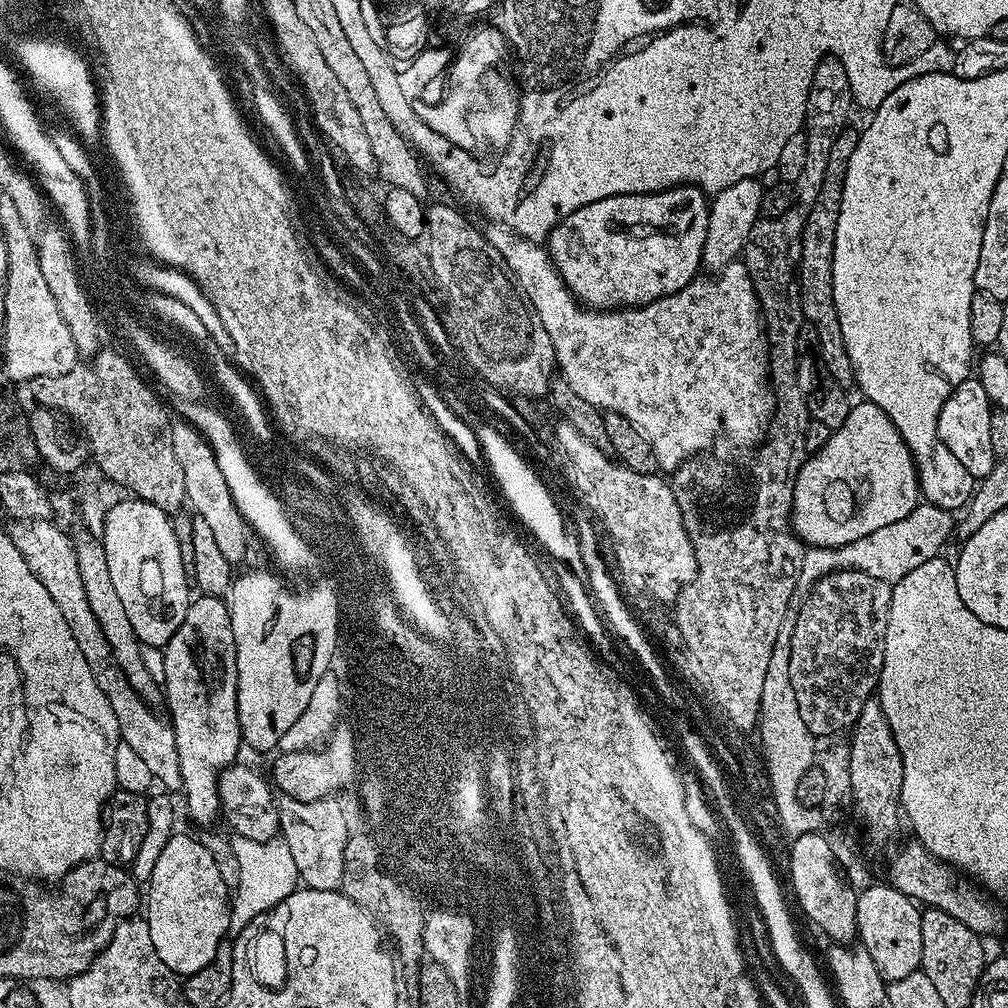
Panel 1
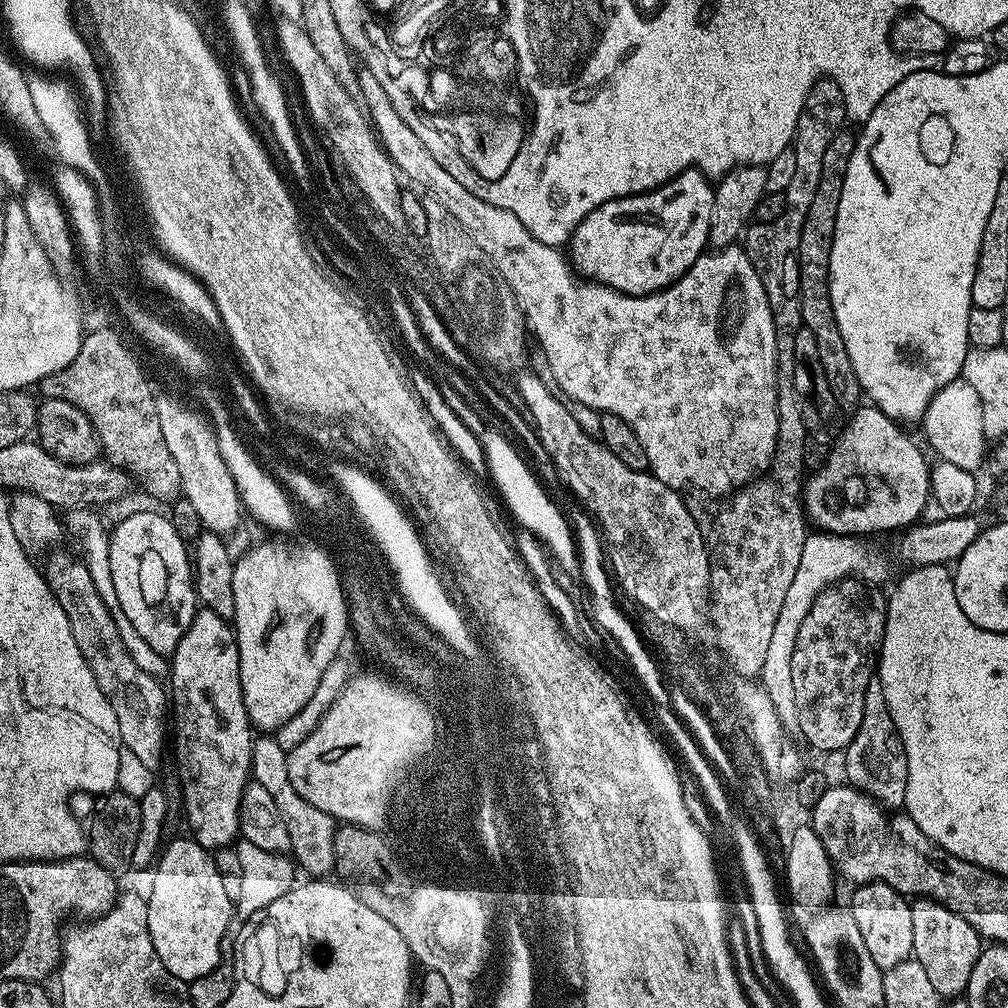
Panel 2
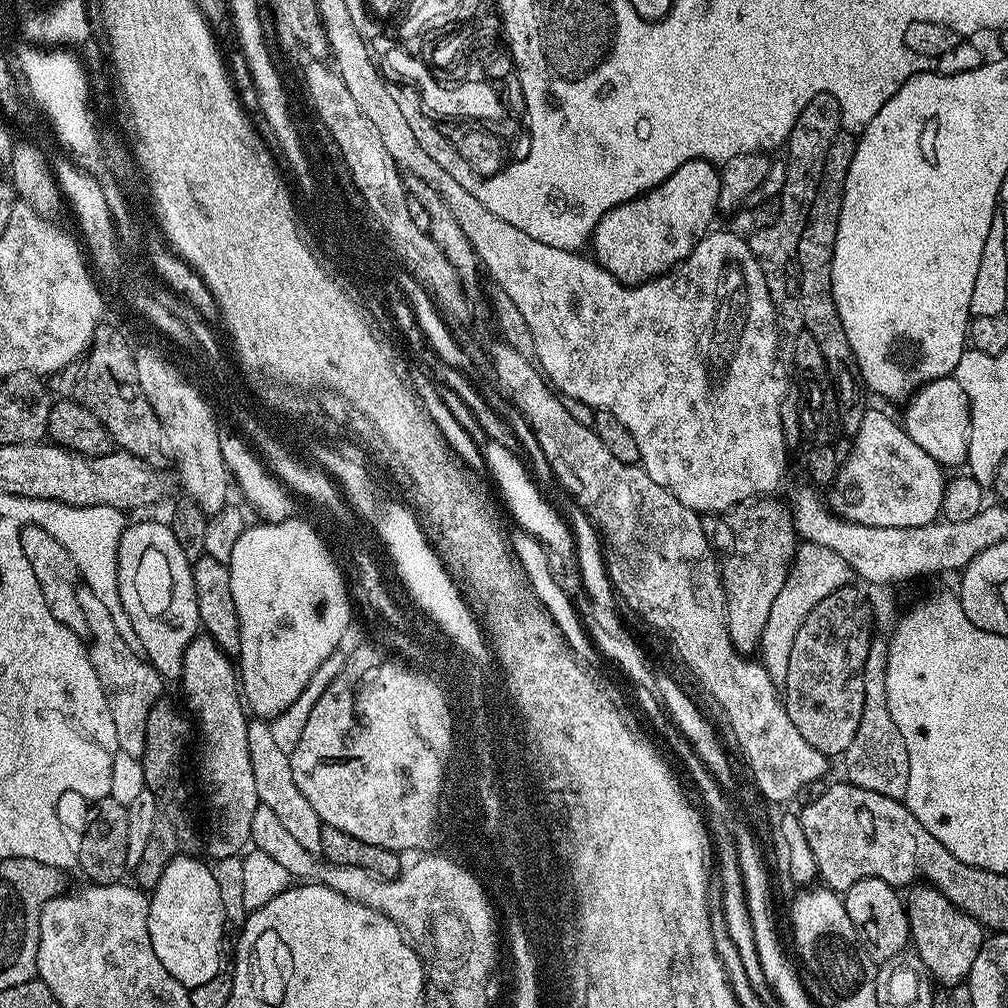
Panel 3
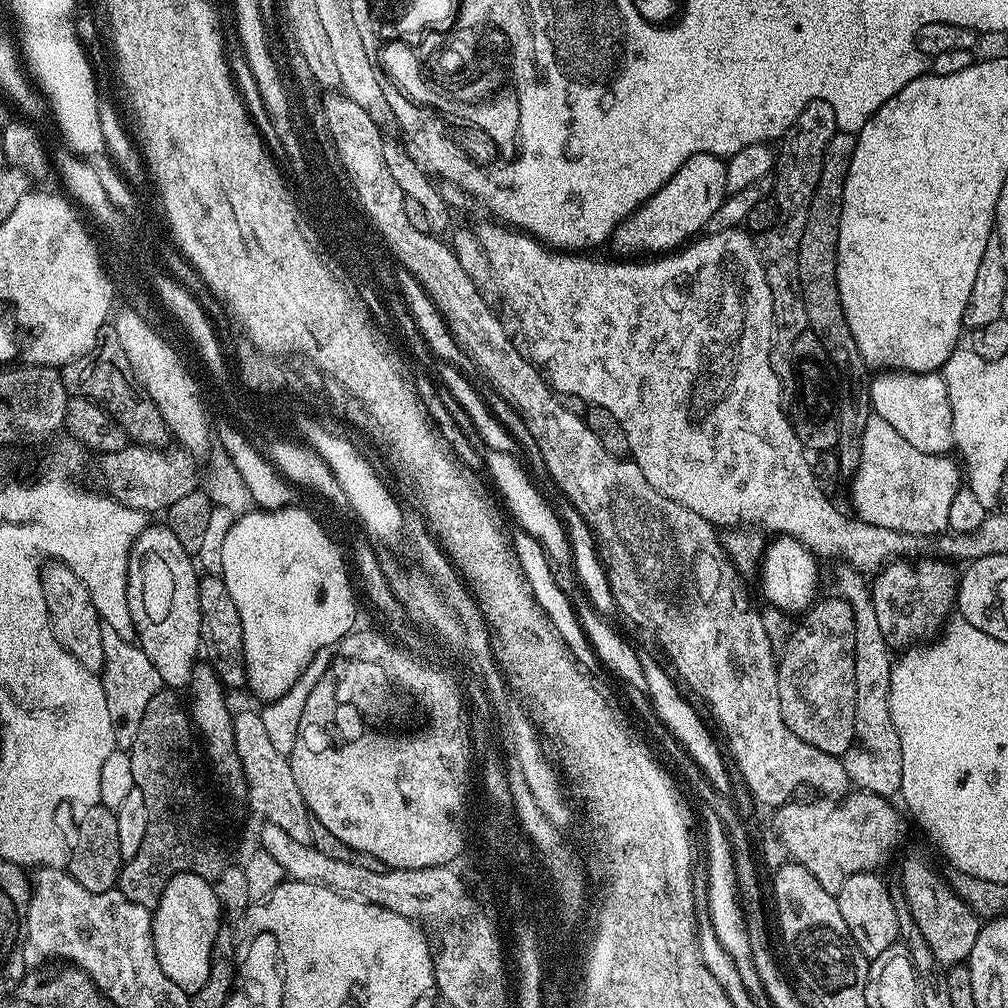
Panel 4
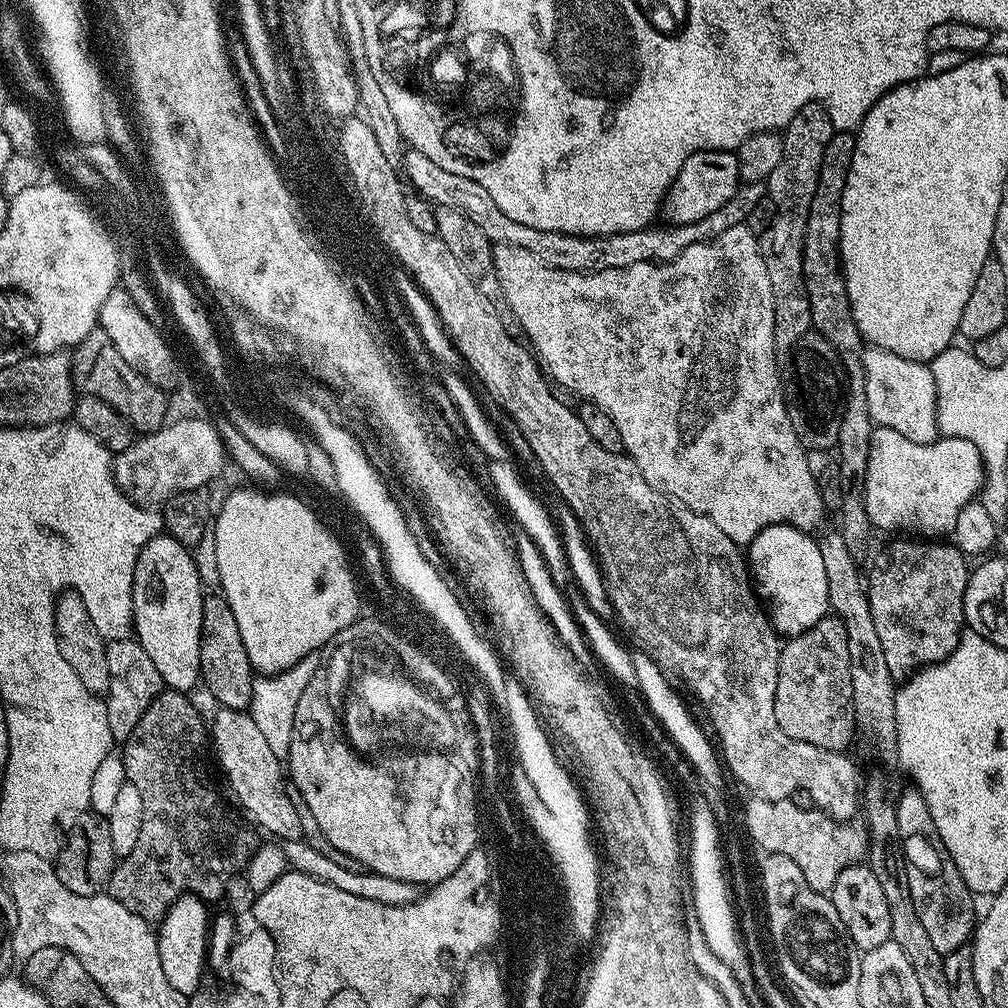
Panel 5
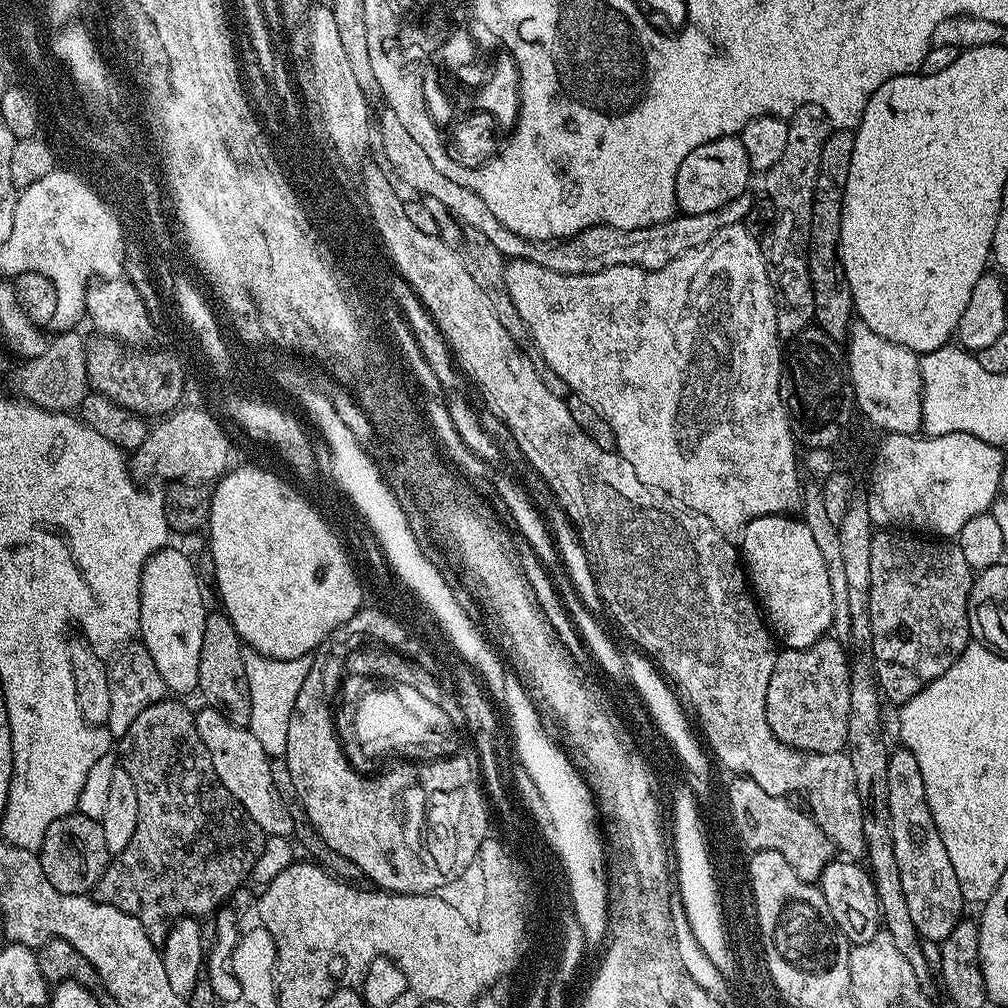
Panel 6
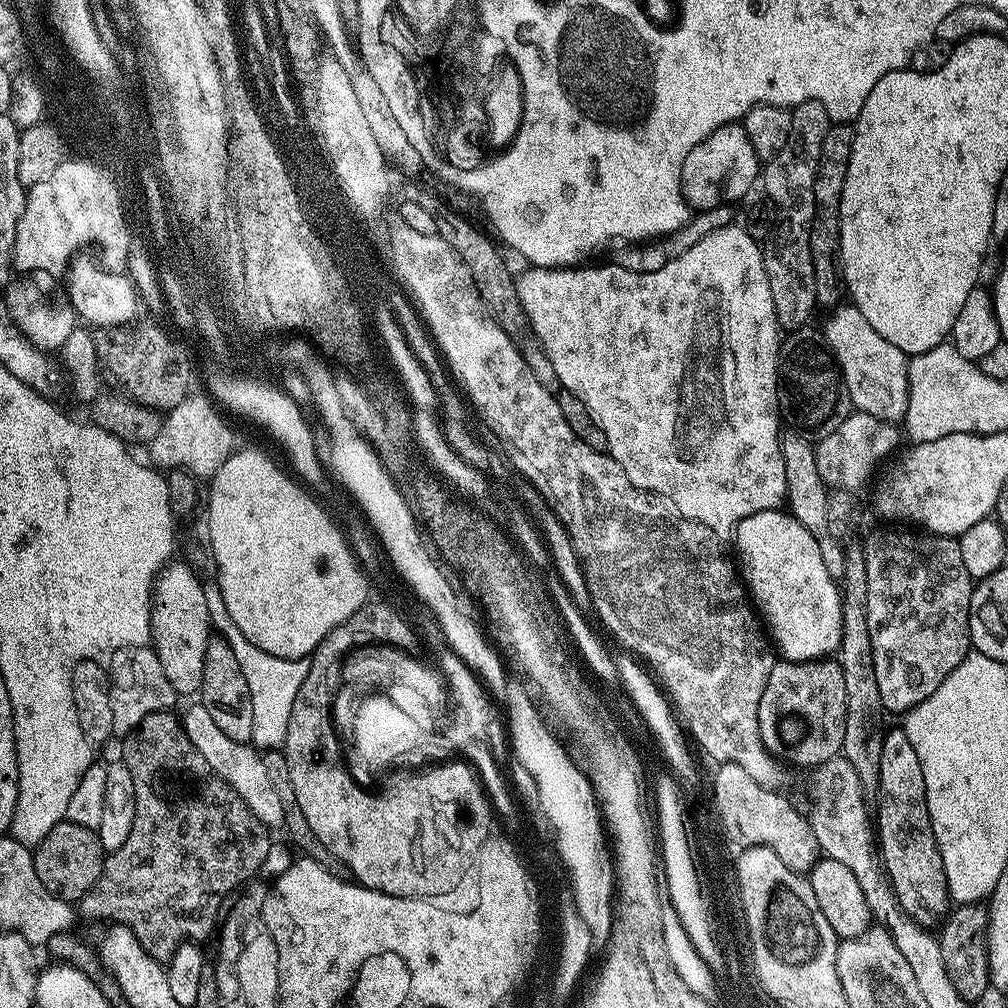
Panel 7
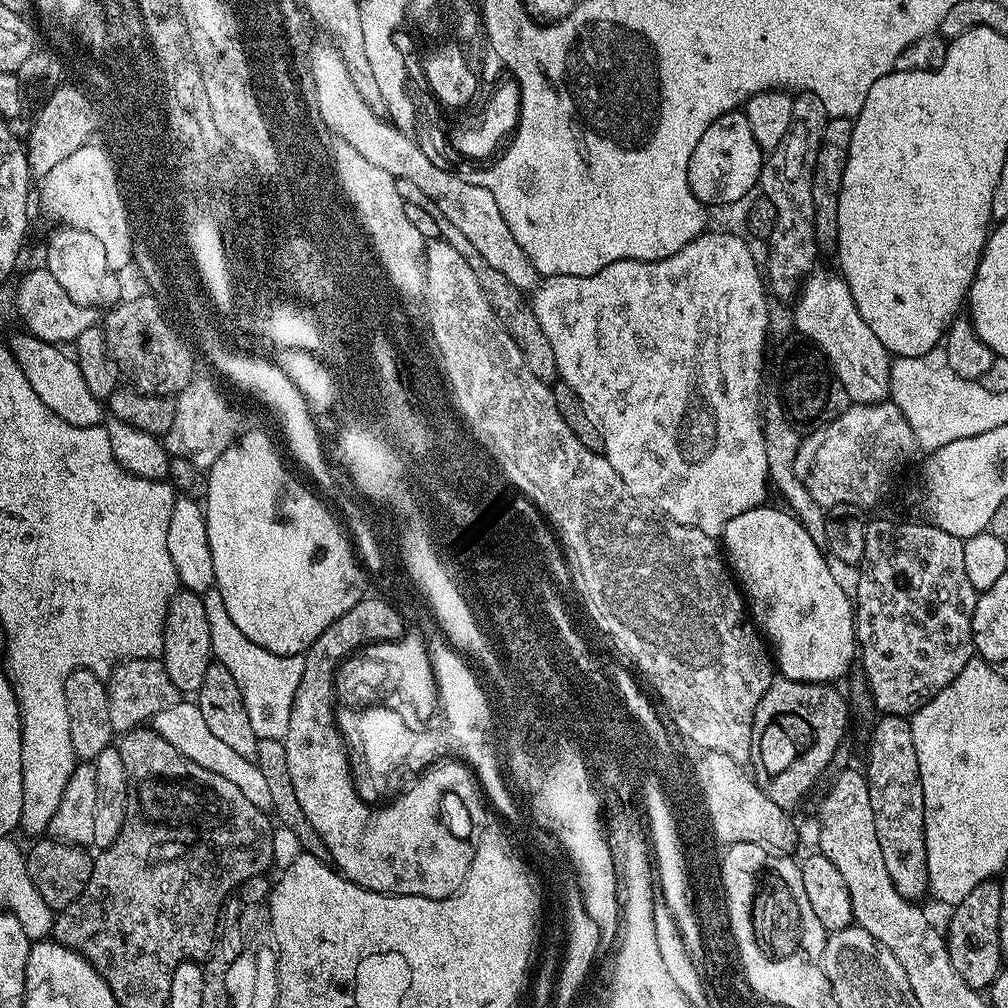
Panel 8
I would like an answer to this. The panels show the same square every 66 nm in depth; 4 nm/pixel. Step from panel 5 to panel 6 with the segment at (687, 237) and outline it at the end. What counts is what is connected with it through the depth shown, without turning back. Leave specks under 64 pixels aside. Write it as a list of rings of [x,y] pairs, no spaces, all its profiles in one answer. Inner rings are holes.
[[[385,107],[383,111],[384,113],[380,116],[380,148],[384,151],[385,162],[383,161],[383,163],[387,165],[391,175],[397,181],[400,179],[406,187],[413,188],[416,191],[413,193],[417,197],[429,196],[435,198],[437,202],[442,202],[442,206],[446,206],[446,210],[450,210],[450,214],[454,214],[454,218],[458,218],[466,226],[474,226],[474,230],[485,234],[501,256],[507,259],[533,260],[536,265],[546,266],[555,273],[567,276],[600,273],[612,266],[626,265],[633,265],[635,268],[642,268],[647,272],[657,272],[664,266],[668,266],[674,258],[684,254],[686,250],[700,248],[718,230],[743,223],[746,214],[750,212],[756,201],[755,197],[747,192],[734,198],[731,202],[726,202],[717,210],[706,211],[703,214],[676,214],[666,223],[657,221],[652,227],[639,227],[632,230],[598,226],[590,227],[563,241],[550,243],[549,241],[526,240],[502,226],[482,198],[478,197],[478,194],[474,194],[474,190],[470,190],[466,186],[458,186],[458,182],[450,182],[450,178],[446,178],[446,174],[439,172],[434,166],[434,162],[430,162],[430,158],[426,158],[422,146],[418,146],[418,142],[414,142],[410,138],[406,126],[402,126],[402,122],[398,122],[398,114],[394,114],[392,108]]]

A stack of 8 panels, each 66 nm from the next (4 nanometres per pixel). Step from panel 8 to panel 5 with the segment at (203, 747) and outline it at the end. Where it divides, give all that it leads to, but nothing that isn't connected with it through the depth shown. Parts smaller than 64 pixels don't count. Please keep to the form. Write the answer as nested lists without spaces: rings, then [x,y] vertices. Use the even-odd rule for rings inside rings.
[[[217,707],[216,713],[210,716],[210,744],[216,747],[216,756],[220,759],[220,768],[228,779],[234,795],[240,799],[240,804],[257,820],[255,823],[261,829],[269,832],[269,837],[277,841],[303,841],[302,812],[297,801],[288,797],[286,787],[286,772],[282,762],[270,750],[266,737],[259,730],[254,718],[247,711],[239,712],[229,708]]]

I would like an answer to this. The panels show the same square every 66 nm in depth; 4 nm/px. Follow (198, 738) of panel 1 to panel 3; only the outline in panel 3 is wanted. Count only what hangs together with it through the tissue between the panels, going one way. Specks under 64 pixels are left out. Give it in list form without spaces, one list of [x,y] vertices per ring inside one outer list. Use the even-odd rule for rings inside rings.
[[[198,634],[190,646],[186,646],[178,684],[184,687],[187,711],[196,715],[196,724],[204,739],[204,776],[216,791],[212,796],[216,825],[208,832],[208,852],[213,861],[240,856],[249,847],[252,838],[250,822],[254,820],[254,810],[261,803],[254,786],[254,766],[250,766],[249,717],[237,669],[211,636]]]

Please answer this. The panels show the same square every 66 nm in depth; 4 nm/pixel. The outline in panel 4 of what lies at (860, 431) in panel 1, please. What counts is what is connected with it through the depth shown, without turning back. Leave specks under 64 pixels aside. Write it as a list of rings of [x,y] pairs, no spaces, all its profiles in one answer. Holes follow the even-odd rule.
[[[874,414],[866,422],[866,430],[862,434],[862,458],[858,462],[858,470],[850,477],[851,511],[870,526],[886,526],[886,530],[895,532],[935,538],[949,531],[950,504],[962,487],[961,465],[957,461],[956,465],[952,458],[948,454],[939,456],[917,450],[902,438],[902,434],[898,434],[898,430],[894,430],[894,426],[890,426],[890,422],[886,422],[886,418]]]

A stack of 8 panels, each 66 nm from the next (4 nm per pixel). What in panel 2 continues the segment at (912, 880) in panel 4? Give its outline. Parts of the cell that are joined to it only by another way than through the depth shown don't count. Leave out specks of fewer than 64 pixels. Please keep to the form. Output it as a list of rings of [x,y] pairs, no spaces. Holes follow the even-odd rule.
[[[916,898],[911,901],[914,918],[914,946],[912,956],[926,970],[934,990],[941,998],[960,998],[967,993],[970,974],[974,974],[974,962],[982,951],[982,937],[966,922],[958,918],[954,910],[946,910],[933,900]]]

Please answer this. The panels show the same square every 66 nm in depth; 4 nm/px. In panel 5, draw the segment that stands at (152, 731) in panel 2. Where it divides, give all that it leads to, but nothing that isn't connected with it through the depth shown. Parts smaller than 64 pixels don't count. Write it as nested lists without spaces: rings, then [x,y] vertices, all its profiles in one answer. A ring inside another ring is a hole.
[[[135,638],[107,641],[106,662],[110,666],[110,686],[106,693],[110,734],[113,741],[123,742],[130,738],[134,726],[138,726],[138,718],[146,714],[146,706],[154,702],[164,683],[154,662],[150,662],[146,650],[142,650],[140,641]]]

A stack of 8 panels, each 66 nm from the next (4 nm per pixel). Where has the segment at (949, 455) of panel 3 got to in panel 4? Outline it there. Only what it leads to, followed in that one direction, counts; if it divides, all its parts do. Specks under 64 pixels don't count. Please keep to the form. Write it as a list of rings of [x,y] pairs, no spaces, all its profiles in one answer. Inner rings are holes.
[[[884,370],[873,375],[868,389],[872,399],[872,411],[886,418],[910,446],[926,454],[939,456],[951,453],[954,448],[952,439],[952,411],[946,382],[939,371],[934,372],[897,372]]]

